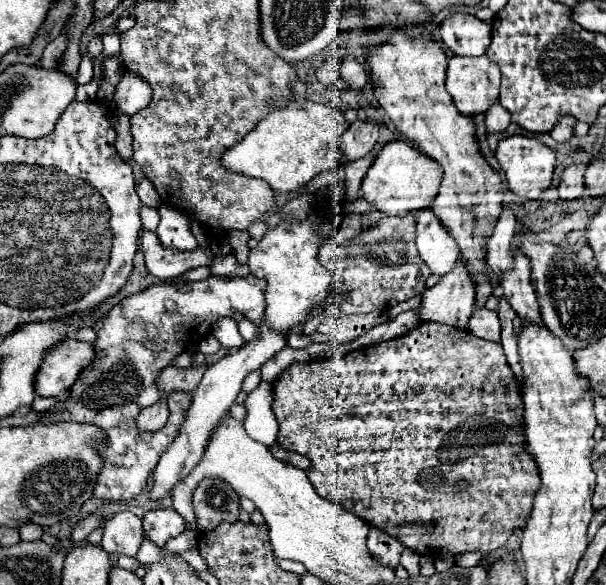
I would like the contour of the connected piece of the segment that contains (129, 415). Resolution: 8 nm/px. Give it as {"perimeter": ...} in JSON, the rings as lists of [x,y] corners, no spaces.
{"perimeter":[[[253,274],[245,277],[224,278],[220,276],[210,275],[207,279],[199,280],[199,282],[173,282],[173,284],[155,284],[145,288],[143,292],[137,292],[125,300],[121,300],[117,306],[113,306],[109,310],[109,314],[99,320],[93,330],[97,332],[97,342],[93,342],[95,352],[97,352],[97,360],[91,368],[83,370],[79,380],[71,386],[69,396],[59,402],[53,410],[49,410],[49,422],[57,422],[57,420],[73,420],[73,422],[87,422],[87,424],[95,424],[101,430],[107,432],[109,440],[107,446],[101,450],[105,464],[101,468],[97,486],[95,486],[95,498],[105,498],[105,500],[133,500],[137,494],[143,492],[149,472],[157,466],[161,454],[169,448],[169,444],[175,440],[179,426],[183,424],[181,420],[185,418],[185,410],[191,404],[191,394],[187,392],[173,392],[167,398],[169,404],[169,422],[157,430],[157,432],[145,432],[139,430],[135,420],[141,408],[153,406],[161,394],[155,388],[155,376],[159,374],[161,368],[169,366],[169,362],[183,352],[185,348],[191,348],[193,342],[199,342],[205,334],[209,334],[209,328],[217,322],[217,318],[223,316],[233,316],[235,312],[245,314],[245,318],[251,318],[253,324],[259,324],[263,318],[263,294],[265,294],[265,280],[257,278]]]}

